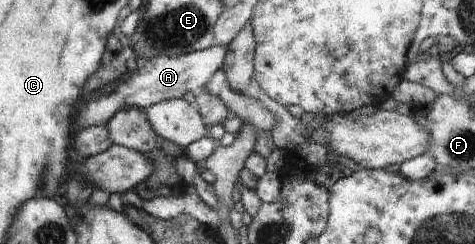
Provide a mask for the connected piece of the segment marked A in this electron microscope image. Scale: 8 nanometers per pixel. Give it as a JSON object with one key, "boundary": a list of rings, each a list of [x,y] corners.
{"boundary":[[[213,43],[209,46],[209,49],[202,49],[197,51],[192,51],[191,53],[186,53],[177,57],[173,56],[167,56],[165,54],[161,56],[157,56],[154,58],[136,58],[137,62],[137,70],[131,75],[127,75],[125,80],[121,80],[118,87],[112,91],[109,94],[99,94],[96,96],[96,98],[93,98],[81,111],[78,115],[78,118],[76,119],[76,123],[80,125],[81,129],[88,128],[89,126],[105,126],[106,123],[121,109],[121,108],[137,108],[137,109],[147,109],[150,105],[162,102],[163,100],[172,100],[172,99],[179,99],[182,98],[185,93],[189,93],[191,91],[192,93],[196,94],[201,89],[205,89],[207,82],[211,79],[211,77],[214,76],[214,73],[222,67],[223,65],[223,59],[225,59],[227,53],[227,47],[219,47],[219,45]]]}

